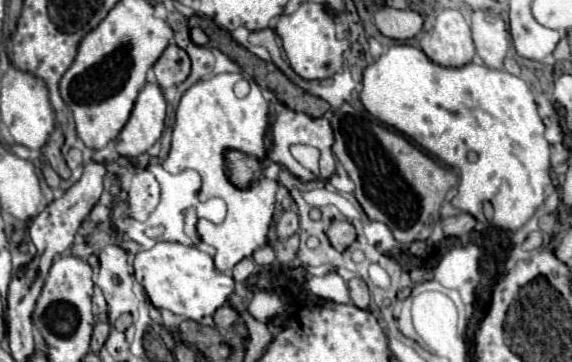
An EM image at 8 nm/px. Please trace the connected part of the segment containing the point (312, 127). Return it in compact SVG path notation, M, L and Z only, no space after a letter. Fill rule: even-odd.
M284 108L274 124L272 124L272 146L274 146L274 152L268 150L268 158L270 160L276 160L278 164L286 166L294 176L298 176L300 180L316 180L316 178L322 178L322 180L328 180L336 168L334 168L334 154L332 154L332 144L334 144L334 134L332 134L332 128L330 128L330 122L328 118L312 118L304 112L294 112L290 108ZM292 144L308 144L308 146L314 146L320 150L320 172L314 174L310 172L308 168L304 168L300 162L294 160L294 156L290 154L290 146Z

